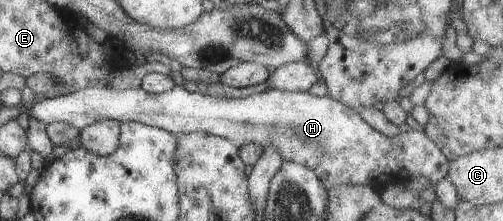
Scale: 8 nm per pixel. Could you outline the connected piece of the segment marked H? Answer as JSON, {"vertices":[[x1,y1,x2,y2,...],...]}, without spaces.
{"vertices":[[174,85,170,91,150,95,144,93,140,87,126,89,124,91,107,88,82,88,66,95,60,95,50,99,42,99,30,105,30,109,19,119,34,119,44,125,52,122,65,122,78,130,88,125,105,120,118,122,134,121,146,126,155,126,174,136,202,131,208,135,222,137,237,148,253,143,261,148,272,145,282,161,294,161,298,165,304,165,310,169,325,189,334,189,340,185,364,185,377,191,392,183,405,183,414,179,425,178,432,186,435,186,442,177,446,176,449,161,440,153,438,147,428,139,426,133,411,129,409,131,394,133,392,137,382,135,380,131,369,127,352,107,339,103,331,96,314,96,307,92,278,91,267,89,244,98,208,97,200,93,186,92,186,89]]}

